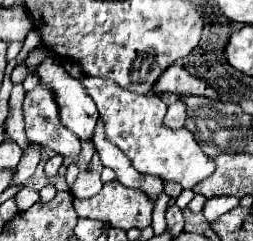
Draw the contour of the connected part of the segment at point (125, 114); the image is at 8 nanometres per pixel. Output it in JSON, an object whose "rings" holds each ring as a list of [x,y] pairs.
{"rings":[[[85,76],[83,84],[105,120],[107,140],[119,146],[141,174],[159,176],[179,182],[183,188],[193,188],[197,182],[215,172],[215,162],[201,150],[189,130],[169,130],[163,126],[167,106],[157,94],[135,94],[119,88],[117,84],[111,84],[111,80],[93,76]]]}

